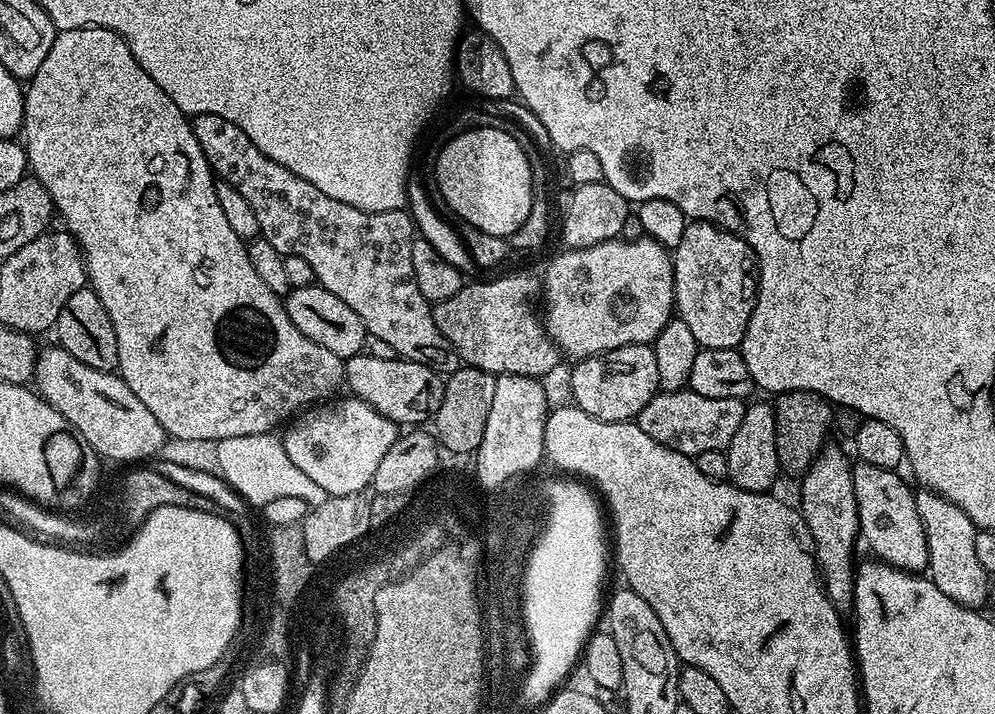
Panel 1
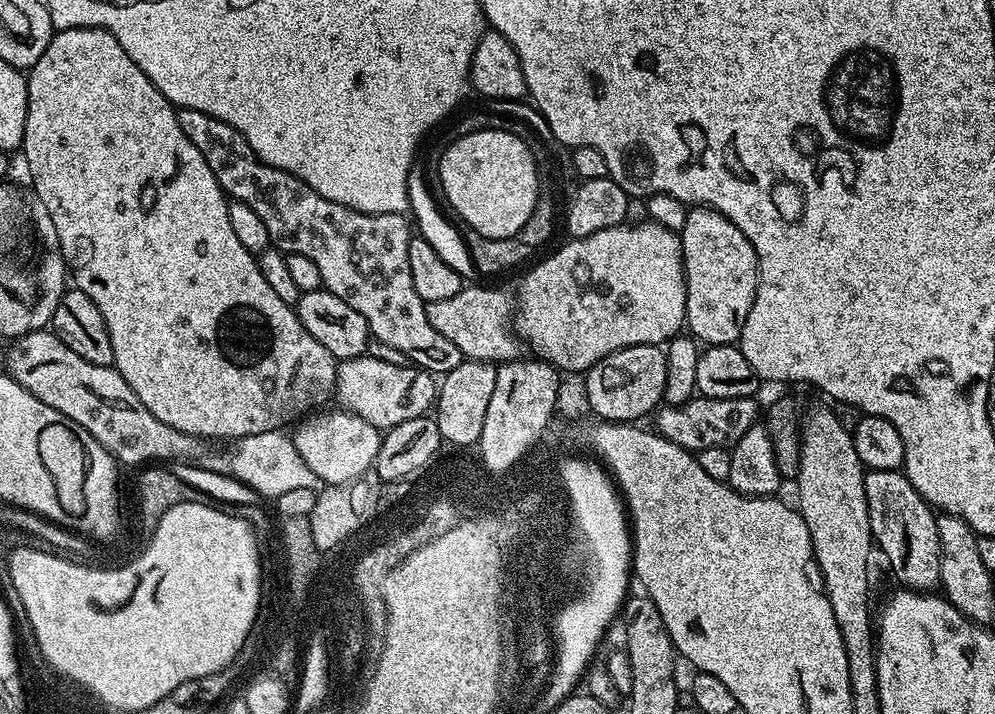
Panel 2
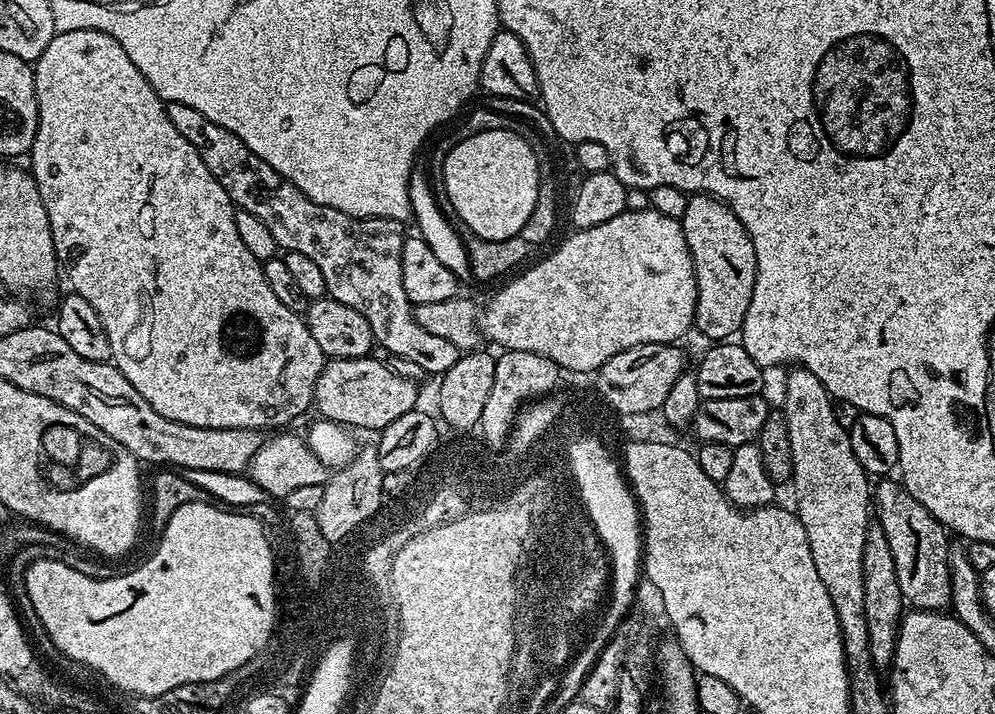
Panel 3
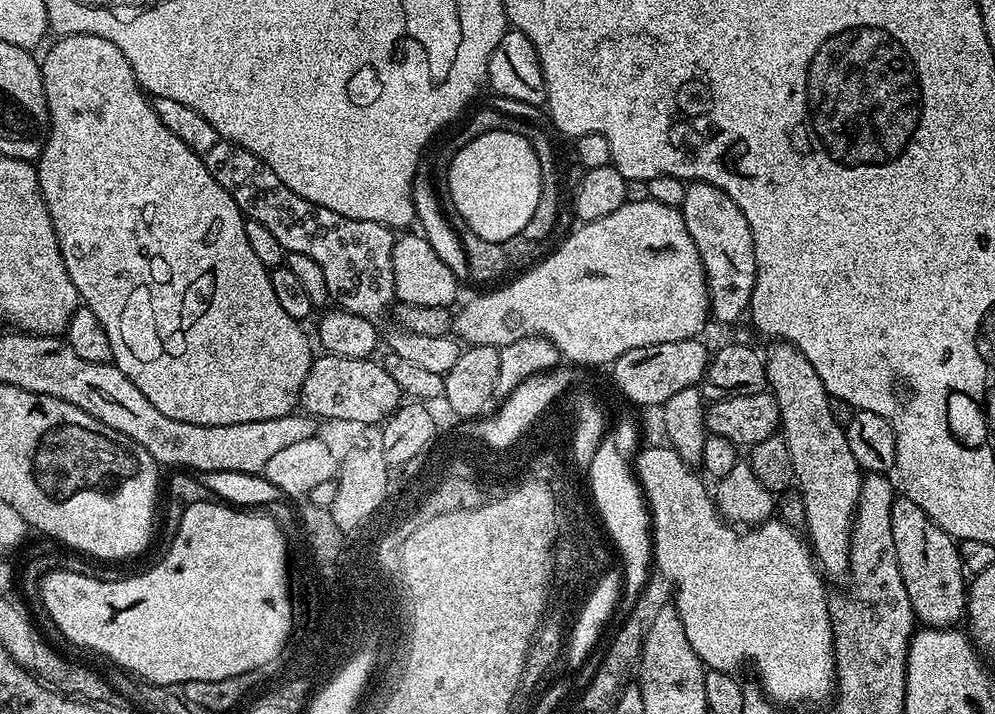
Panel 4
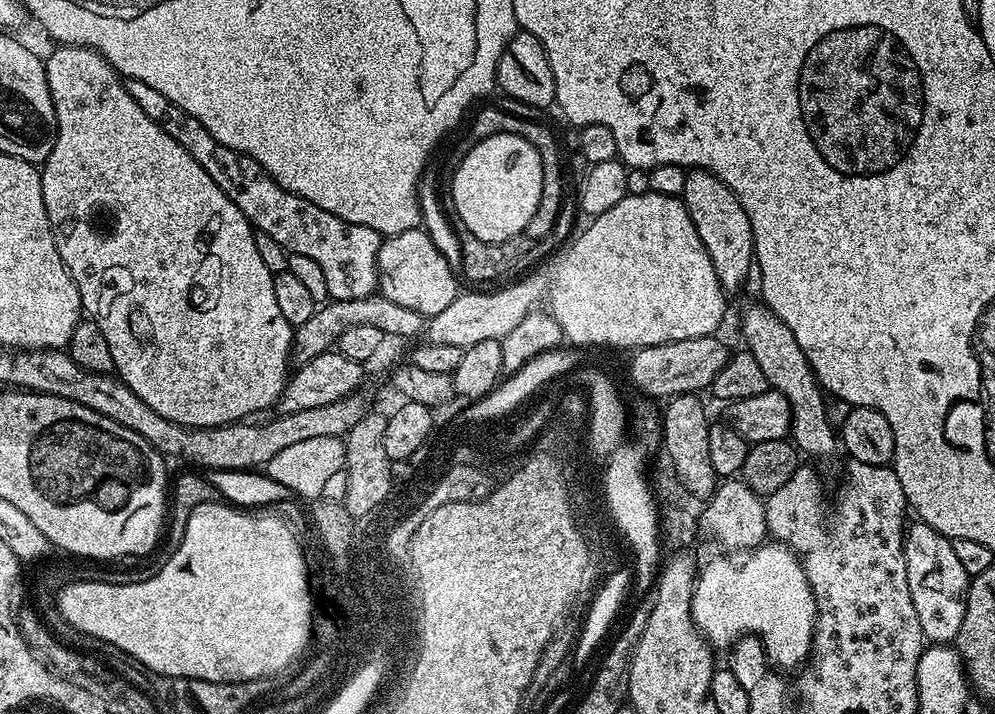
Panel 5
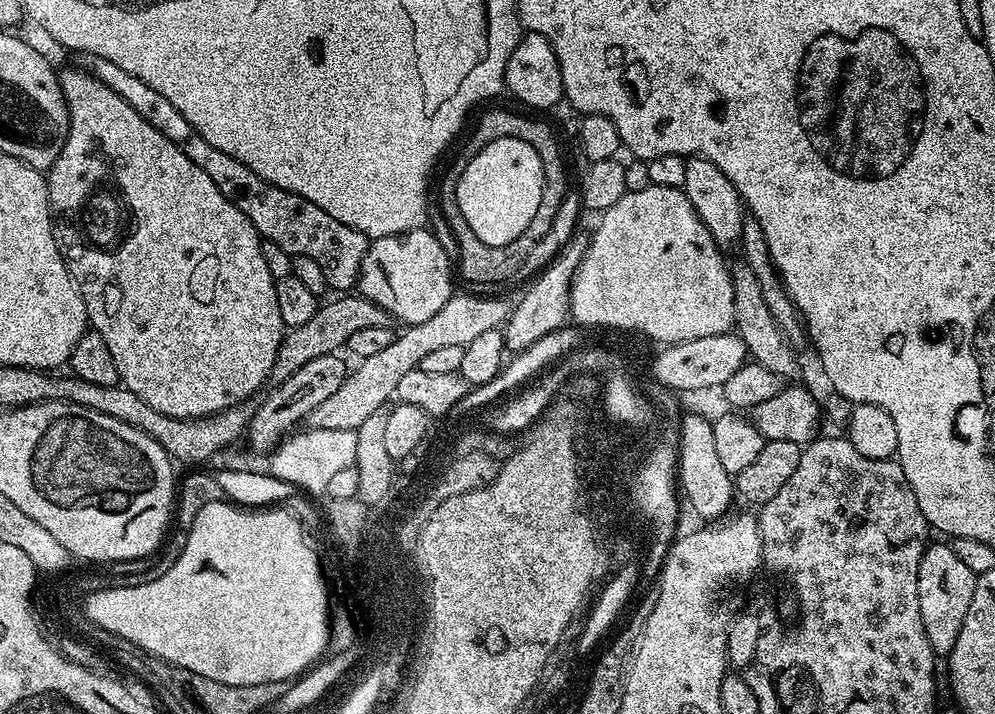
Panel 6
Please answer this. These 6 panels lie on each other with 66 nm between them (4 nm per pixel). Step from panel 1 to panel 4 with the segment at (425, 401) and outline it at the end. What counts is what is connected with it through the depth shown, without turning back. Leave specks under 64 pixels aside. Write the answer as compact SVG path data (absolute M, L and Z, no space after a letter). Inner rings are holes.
M320 354L313 359L306 374L306 382L302 382L299 407L307 415L321 421L349 420L353 426L361 426L379 425L387 420L401 403L401 390L383 363L372 358L359 360Z

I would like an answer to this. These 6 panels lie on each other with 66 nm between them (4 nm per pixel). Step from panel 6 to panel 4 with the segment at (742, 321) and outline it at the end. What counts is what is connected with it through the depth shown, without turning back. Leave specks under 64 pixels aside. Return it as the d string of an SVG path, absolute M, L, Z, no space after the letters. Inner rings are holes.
M776 342L766 352L764 365L768 388L778 402L780 432L790 450L795 487L804 504L806 540L823 575L847 577L850 572L852 520L860 497L862 470L850 450L842 426L830 414L830 397L818 370L810 366L810 358L793 344Z

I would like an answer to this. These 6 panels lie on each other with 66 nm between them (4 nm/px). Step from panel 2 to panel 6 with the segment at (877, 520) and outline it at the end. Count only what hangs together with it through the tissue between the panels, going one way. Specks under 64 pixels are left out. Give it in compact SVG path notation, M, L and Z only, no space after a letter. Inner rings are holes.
M929 543L920 556L916 575L916 593L918 594L918 614L922 618L922 630L928 639L933 653L947 654L958 636L962 618L970 604L970 594L974 590L976 576L966 570L952 548L947 544Z

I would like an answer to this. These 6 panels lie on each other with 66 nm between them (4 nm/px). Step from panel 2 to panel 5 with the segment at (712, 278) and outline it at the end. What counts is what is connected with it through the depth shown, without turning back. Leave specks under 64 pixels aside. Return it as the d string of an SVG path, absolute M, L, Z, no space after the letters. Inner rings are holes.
M693 168L688 172L684 195L682 197L686 210L694 222L694 230L698 230L698 238L702 238L702 246L706 246L706 254L710 254L710 262L714 262L714 270L718 274L718 282L725 293L736 292L754 272L754 253L756 243L752 240L750 218L738 202L734 190L722 182L705 168Z

